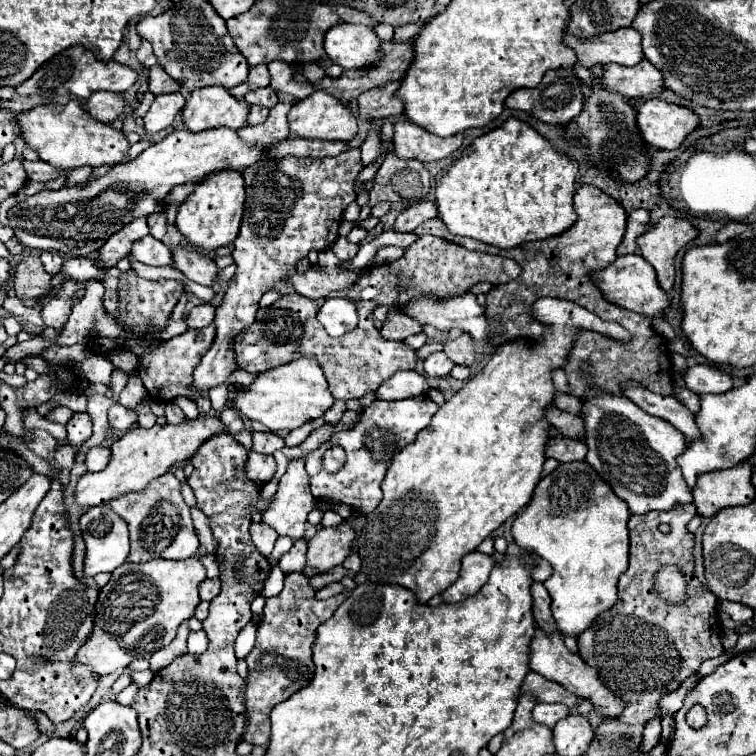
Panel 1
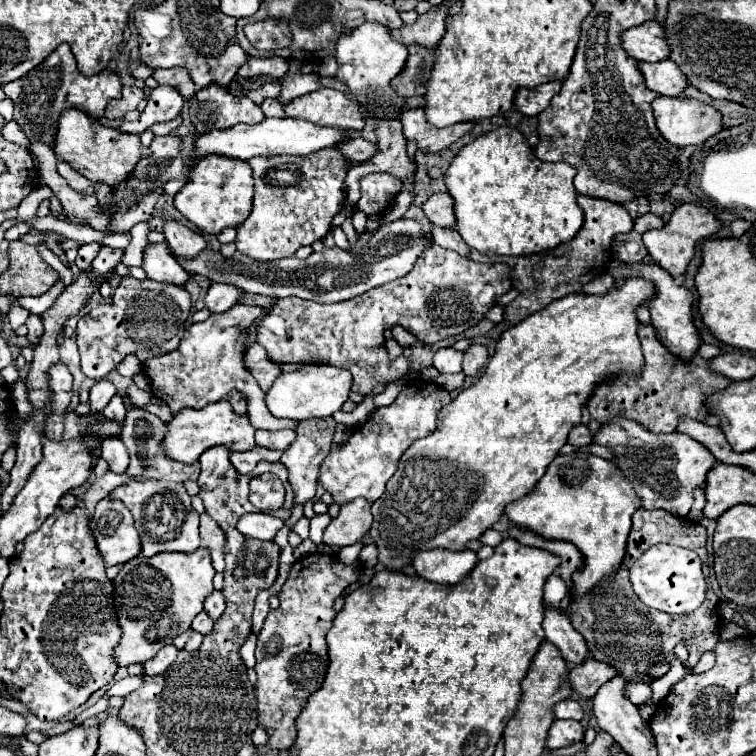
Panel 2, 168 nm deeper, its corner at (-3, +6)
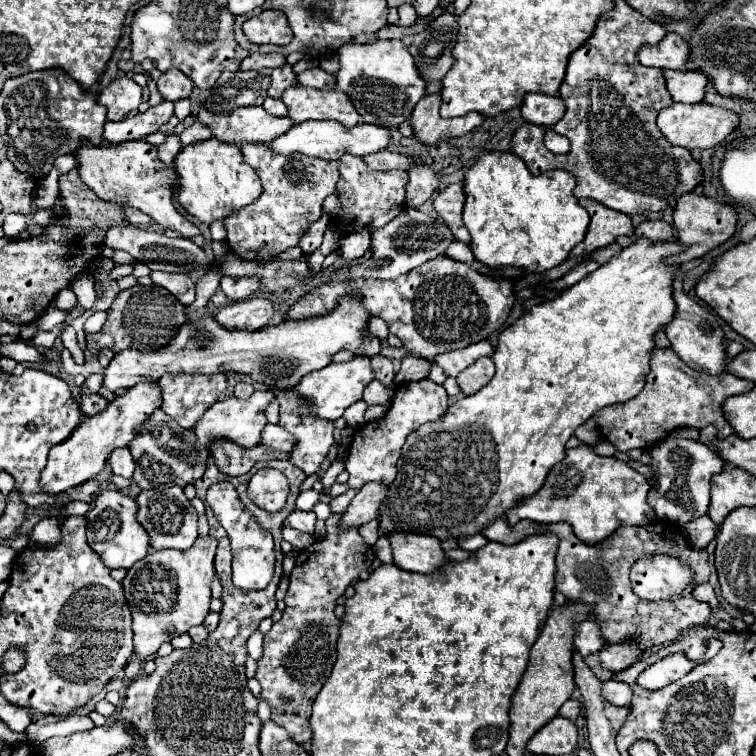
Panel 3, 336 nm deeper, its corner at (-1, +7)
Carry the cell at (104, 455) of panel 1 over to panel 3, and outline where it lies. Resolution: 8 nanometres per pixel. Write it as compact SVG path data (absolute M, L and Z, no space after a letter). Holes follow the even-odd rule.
M118 448L116 452L112 452L108 464L112 468L112 474L118 474L118 476L124 476L124 478L132 478L134 460L132 460L132 454L130 454L128 448Z

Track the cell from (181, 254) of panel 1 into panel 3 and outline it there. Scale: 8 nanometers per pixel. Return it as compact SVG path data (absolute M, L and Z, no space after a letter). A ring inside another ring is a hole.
M140 140L140 142L128 142L128 144L112 144L106 148L92 148L90 144L82 144L80 152L76 152L76 158L80 162L80 176L82 182L100 198L106 202L122 204L138 208L140 212L152 216L158 226L178 230L184 234L184 238L190 238L194 234L200 234L198 228L186 220L174 206L174 194L178 184L178 174L174 168L168 168L160 158L158 150Z

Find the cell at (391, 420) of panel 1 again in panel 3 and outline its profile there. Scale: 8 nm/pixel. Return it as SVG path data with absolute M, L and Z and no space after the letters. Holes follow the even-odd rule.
M430 378L402 384L396 390L396 396L394 396L386 416L382 420L370 422L370 424L366 424L354 432L354 438L352 438L352 444L348 448L348 456L344 462L346 470L350 474L348 486L358 490L368 482L392 484L392 480L396 476L396 462L400 458L402 444L408 438L408 434L426 422L438 420L446 412L446 408L448 408L446 390L440 384L432 382Z

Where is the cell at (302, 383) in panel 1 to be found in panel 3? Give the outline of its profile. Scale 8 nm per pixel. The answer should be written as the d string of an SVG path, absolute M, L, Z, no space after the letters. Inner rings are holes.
M354 358L350 362L330 364L328 368L322 368L320 372L310 372L308 376L304 376L304 380L294 390L314 402L316 416L326 418L326 420L336 420L344 414L344 410L348 406L362 400L362 392L372 380L374 380L374 370L372 370L370 360L368 358Z

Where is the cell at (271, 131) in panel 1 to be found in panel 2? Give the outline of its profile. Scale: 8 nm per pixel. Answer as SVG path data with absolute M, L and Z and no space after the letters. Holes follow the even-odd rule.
M316 73L288 77L288 79L282 81L282 91L280 91L278 103L280 103L280 105L288 105L292 99L302 97L302 95L306 95L306 93L310 93L310 91L316 91L316 89L320 89L318 75L316 75Z

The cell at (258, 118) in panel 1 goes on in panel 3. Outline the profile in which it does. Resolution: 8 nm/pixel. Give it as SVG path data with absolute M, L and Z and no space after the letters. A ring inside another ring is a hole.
M266 98L264 100L264 110L268 112L268 114L272 114L272 116L288 116L286 112L286 106L284 106L284 102L282 100L274 100L274 98Z

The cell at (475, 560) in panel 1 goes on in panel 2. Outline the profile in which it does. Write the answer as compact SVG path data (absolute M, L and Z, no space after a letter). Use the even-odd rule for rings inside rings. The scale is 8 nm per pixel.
M446 549L422 551L414 557L414 569L420 577L438 585L458 585L476 567L478 555L470 549L462 553L450 553Z

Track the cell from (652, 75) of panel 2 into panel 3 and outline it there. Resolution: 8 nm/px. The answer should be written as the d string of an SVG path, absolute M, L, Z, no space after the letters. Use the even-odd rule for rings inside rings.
M664 70L664 78L666 78L668 92L672 94L674 102L682 102L682 104L704 102L708 78L702 72L694 72L694 70L688 70L688 72Z

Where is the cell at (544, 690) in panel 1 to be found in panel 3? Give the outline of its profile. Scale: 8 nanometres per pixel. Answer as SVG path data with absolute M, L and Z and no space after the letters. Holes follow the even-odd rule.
M624 640L624 642L618 642L618 644L610 644L610 650L604 648L598 656L600 656L600 662L606 670L610 672L620 672L620 670L626 670L630 664L634 664L646 650L640 648L638 644L634 644L634 640Z

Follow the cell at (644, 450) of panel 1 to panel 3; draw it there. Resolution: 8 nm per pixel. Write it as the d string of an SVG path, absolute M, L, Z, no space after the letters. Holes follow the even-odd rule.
M666 438L660 444L650 448L654 470L652 488L648 492L648 502L656 510L656 516L666 522L674 522L678 526L692 522L694 518L700 518L708 514L710 504L710 478L724 470L722 458L712 452L706 444L694 442L694 440L676 440Z

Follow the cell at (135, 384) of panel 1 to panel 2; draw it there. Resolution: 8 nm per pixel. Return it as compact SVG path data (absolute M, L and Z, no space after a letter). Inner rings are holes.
M128 407L126 419L122 421L122 433L120 439L126 445L130 453L130 465L126 469L128 475L132 477L142 477L142 479L166 479L166 481L186 481L186 479L198 479L200 475L200 465L192 463L178 463L178 461L168 461L162 457L162 449L158 449L158 437L162 437L162 429L166 425L152 413L140 409L140 407Z

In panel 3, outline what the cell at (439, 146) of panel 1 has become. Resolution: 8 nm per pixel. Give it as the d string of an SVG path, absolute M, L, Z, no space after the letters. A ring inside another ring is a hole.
M440 92L426 94L424 100L420 100L420 104L416 104L416 112L410 118L414 136L424 144L434 144L434 142L440 142L446 138L462 136L484 122L482 114L466 114L462 118L446 120L440 116L440 104L442 104Z

